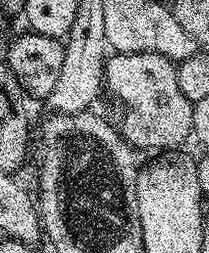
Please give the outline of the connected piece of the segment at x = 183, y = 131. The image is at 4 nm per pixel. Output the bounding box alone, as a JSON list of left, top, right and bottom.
[103,52,192,150]

